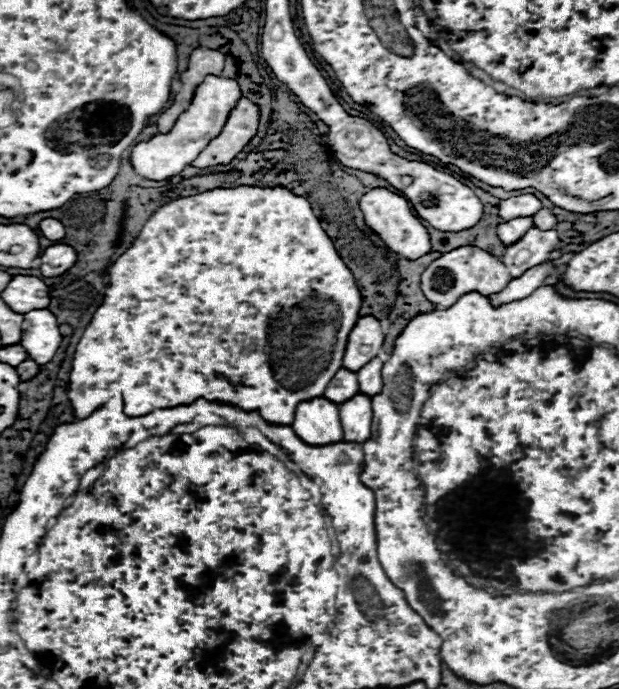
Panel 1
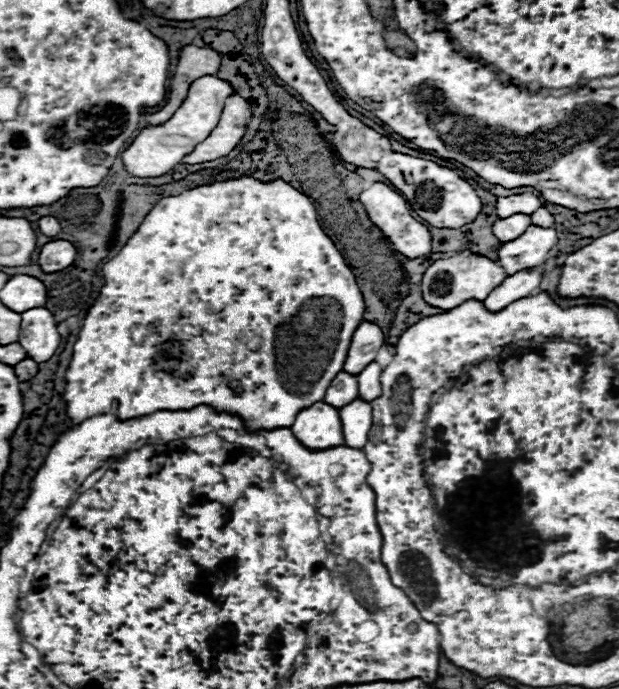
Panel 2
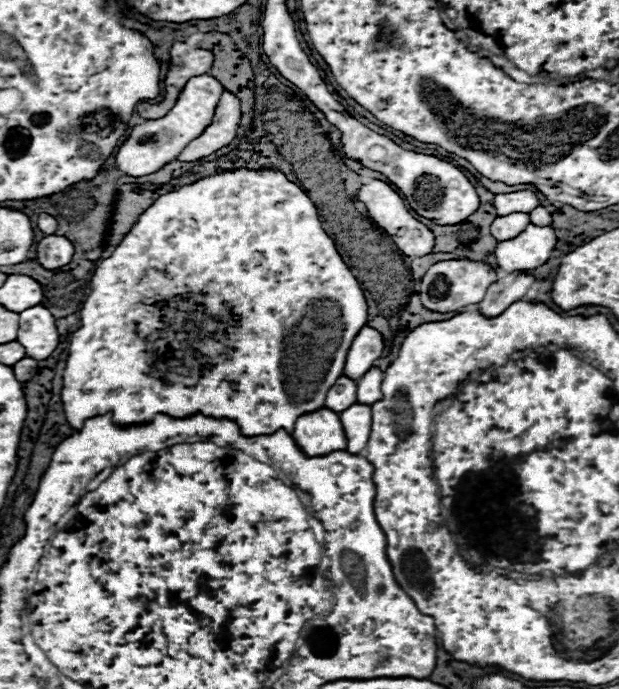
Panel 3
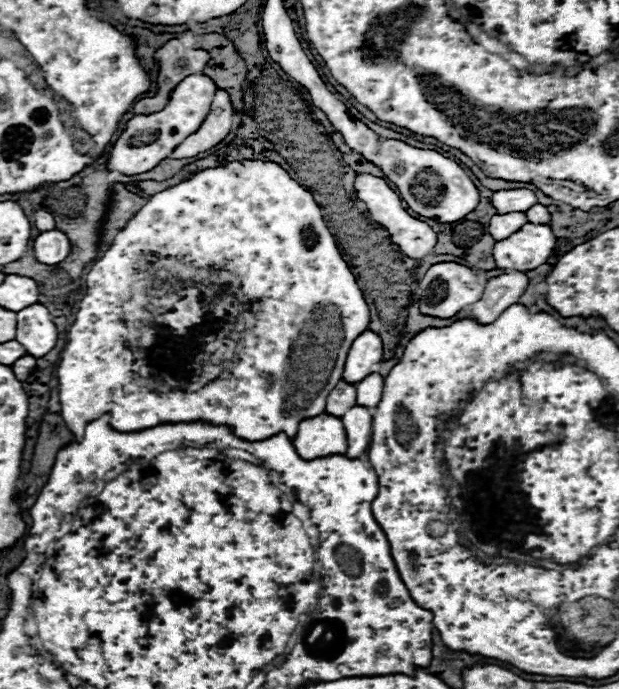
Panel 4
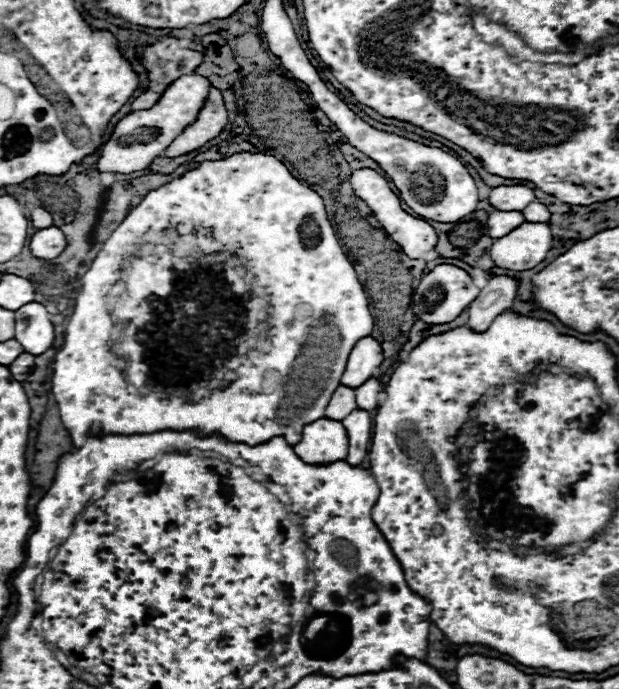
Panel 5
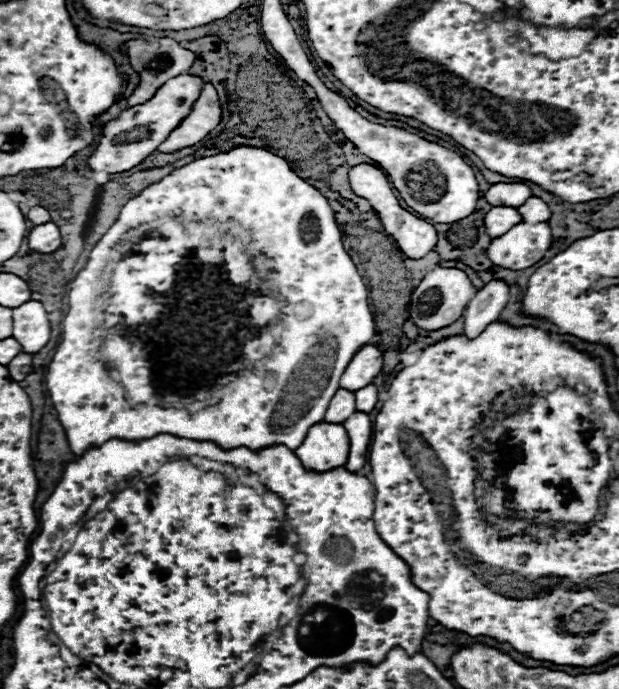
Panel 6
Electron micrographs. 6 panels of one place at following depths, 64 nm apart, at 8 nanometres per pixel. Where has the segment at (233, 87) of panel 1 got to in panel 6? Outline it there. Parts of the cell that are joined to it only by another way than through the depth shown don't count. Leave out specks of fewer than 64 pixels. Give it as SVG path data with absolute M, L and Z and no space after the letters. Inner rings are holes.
M180 74L180 76L164 82L164 86L160 86L156 90L156 96L152 96L152 100L138 104L138 106L130 106L130 108L122 110L122 114L118 118L104 122L102 132L100 132L100 142L96 144L94 152L86 158L86 166L92 172L114 174L114 172L130 170L136 164L140 164L182 122L182 118L188 116L188 112L192 110L192 104L194 104L192 100L198 98L202 84L204 84L204 80L200 80L196 76Z

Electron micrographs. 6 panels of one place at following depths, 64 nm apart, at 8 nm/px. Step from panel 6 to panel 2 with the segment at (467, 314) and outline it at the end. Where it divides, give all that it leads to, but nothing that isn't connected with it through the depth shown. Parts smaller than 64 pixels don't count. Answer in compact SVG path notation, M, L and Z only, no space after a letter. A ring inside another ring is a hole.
M538 268L532 270L524 270L512 276L506 276L506 280L502 280L500 286L496 286L484 300L484 308L488 308L490 312L500 312L504 310L508 304L526 298L534 288L538 288L542 278L542 272Z

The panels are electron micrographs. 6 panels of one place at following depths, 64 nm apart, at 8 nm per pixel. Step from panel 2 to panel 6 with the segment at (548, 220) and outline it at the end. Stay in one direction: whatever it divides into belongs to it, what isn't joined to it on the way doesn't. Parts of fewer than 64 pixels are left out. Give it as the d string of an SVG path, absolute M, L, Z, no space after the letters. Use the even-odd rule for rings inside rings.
M530 196L520 208L518 208L518 212L520 212L520 216L522 216L522 220L528 220L528 224L536 224L536 220L544 220L544 222L548 222L550 220L550 208L548 208L548 204L542 200L542 198L538 198L538 196Z

